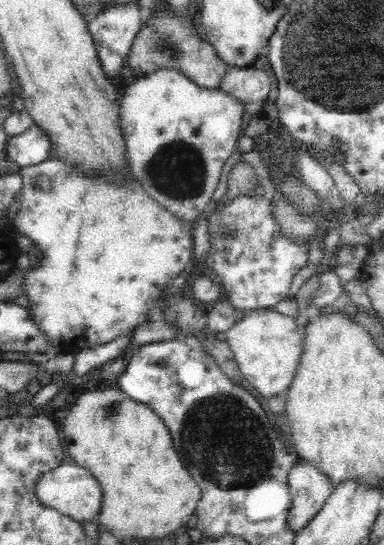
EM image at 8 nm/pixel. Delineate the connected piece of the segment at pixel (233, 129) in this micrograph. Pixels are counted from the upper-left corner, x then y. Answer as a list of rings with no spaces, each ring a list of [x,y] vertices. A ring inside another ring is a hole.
[[[155,69],[137,78],[122,92],[120,128],[126,141],[129,172],[143,190],[174,217],[186,224],[196,223],[215,193],[225,163],[235,154],[243,132],[244,103],[220,89],[203,89],[177,69]]]

